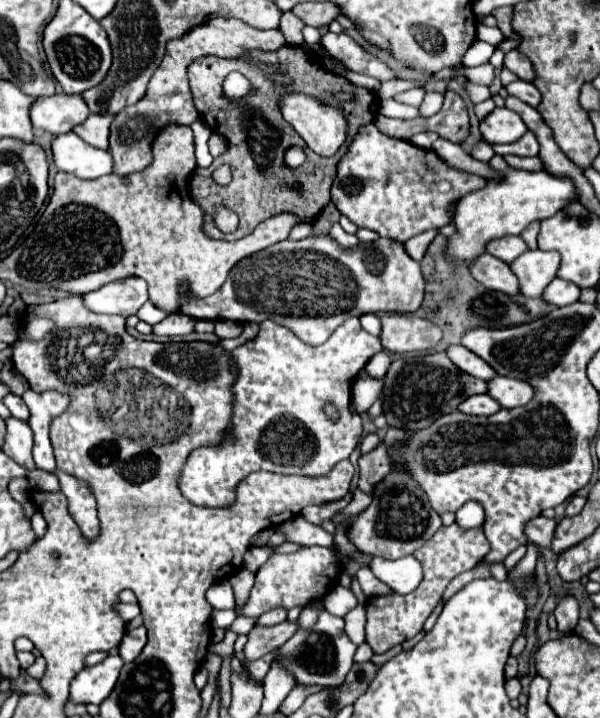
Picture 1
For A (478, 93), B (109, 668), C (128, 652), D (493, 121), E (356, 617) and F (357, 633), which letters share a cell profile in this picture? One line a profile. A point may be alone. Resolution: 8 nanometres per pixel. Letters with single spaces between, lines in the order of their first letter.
A
B
C
D
E F

